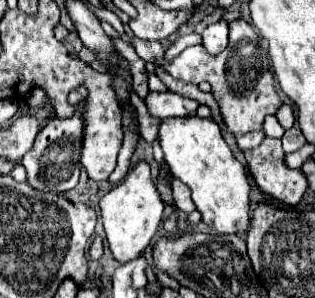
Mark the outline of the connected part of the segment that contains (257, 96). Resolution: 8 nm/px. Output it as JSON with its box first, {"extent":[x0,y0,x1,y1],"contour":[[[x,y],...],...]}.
{"extent":[132,19,282,135],"contour":[[[242,19],[230,21],[230,35],[228,35],[228,47],[216,55],[210,57],[201,44],[187,47],[180,55],[176,55],[170,63],[164,61],[164,49],[158,41],[140,41],[138,37],[132,37],[132,45],[136,53],[150,63],[160,63],[172,77],[186,83],[199,85],[202,81],[208,81],[212,85],[212,95],[216,97],[224,123],[232,135],[244,135],[248,131],[258,131],[262,127],[262,121],[266,115],[276,115],[282,101],[274,87],[274,77],[270,73],[270,61],[262,47],[258,45],[258,35],[252,25],[248,25]]]}

